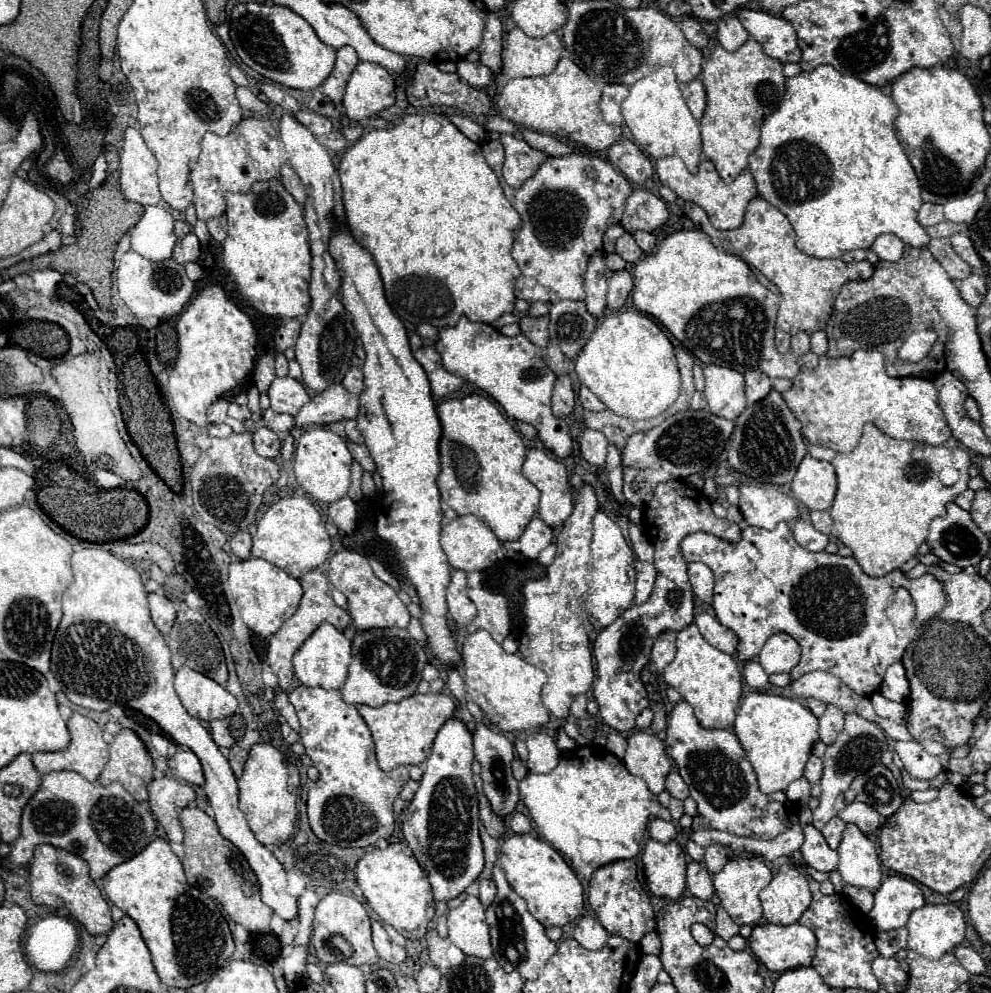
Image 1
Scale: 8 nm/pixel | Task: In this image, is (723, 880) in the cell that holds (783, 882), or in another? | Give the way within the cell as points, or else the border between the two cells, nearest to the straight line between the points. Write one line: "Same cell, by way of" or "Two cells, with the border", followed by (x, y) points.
Two cells, with the border (764, 921), (763, 909), (759, 898), (759, 894), (760, 891), (764, 889), (764, 887), (767, 887), (772, 882), (772, 879), (775, 877), (776, 871)

